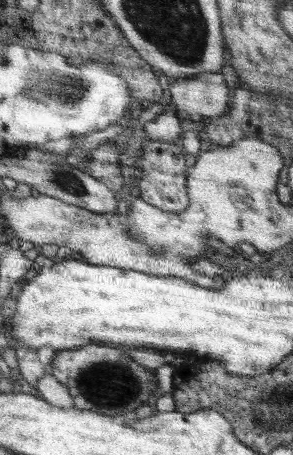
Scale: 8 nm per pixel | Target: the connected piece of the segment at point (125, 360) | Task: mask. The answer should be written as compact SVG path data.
M88 344L81 350L63 350L58 351L53 356L50 366L50 374L55 377L63 386L67 387L69 394L73 397L74 406L81 410L92 410L93 412L113 415L125 414L127 408L129 412L137 410L147 402L151 392L155 390L155 372L151 374L149 369L141 366L140 363L133 360L127 353L127 348L116 348L113 346Z

